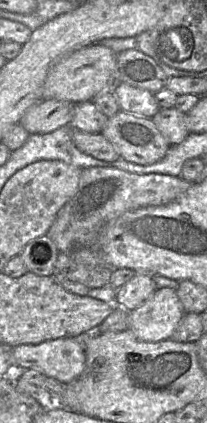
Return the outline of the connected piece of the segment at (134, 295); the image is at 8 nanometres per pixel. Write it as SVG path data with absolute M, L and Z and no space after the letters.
M136 274L116 290L115 304L131 311L144 303L157 289L154 276Z

